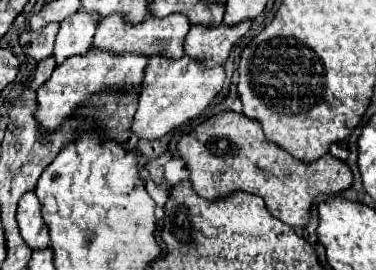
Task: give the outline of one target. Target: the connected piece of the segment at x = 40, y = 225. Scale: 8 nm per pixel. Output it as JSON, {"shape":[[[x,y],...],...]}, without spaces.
{"shape":[[[27,191],[19,201],[17,209],[17,223],[21,229],[21,237],[27,241],[31,249],[45,249],[49,247],[49,231],[41,217],[41,203],[35,191]]]}

